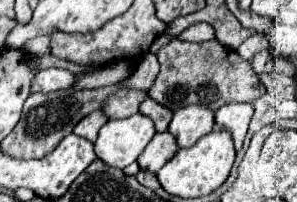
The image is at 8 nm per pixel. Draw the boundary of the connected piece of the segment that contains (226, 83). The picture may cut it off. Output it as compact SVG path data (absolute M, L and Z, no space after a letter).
M174 38L162 46L156 58L160 62L160 72L148 90L148 96L170 110L178 110L188 104L202 104L210 110L218 110L230 102L252 102L266 92L250 62L240 56L230 56L230 48L216 40L196 44Z

